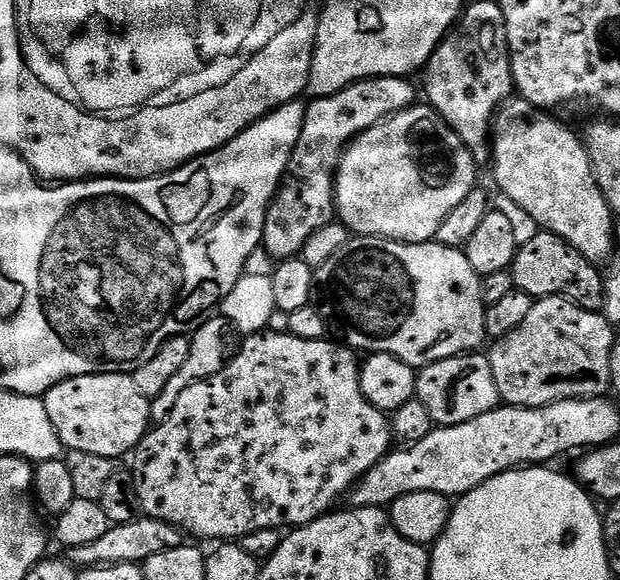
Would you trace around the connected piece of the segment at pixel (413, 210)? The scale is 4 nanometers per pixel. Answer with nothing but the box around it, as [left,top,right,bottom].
[336,104,479,242]

